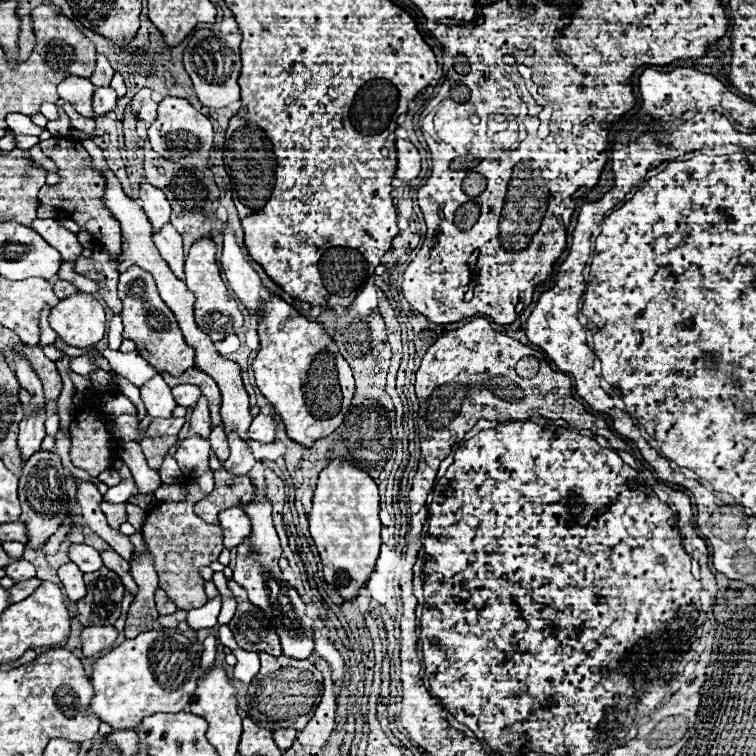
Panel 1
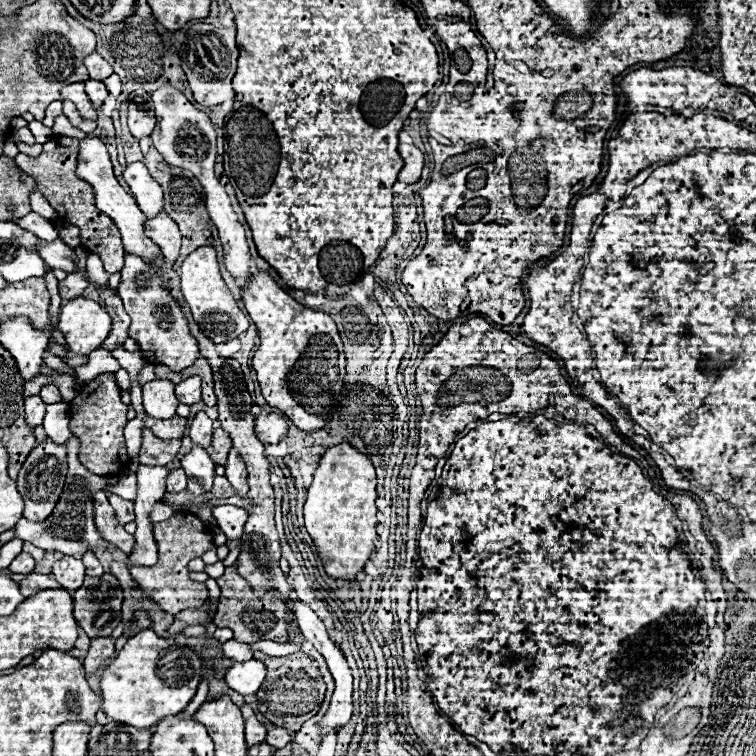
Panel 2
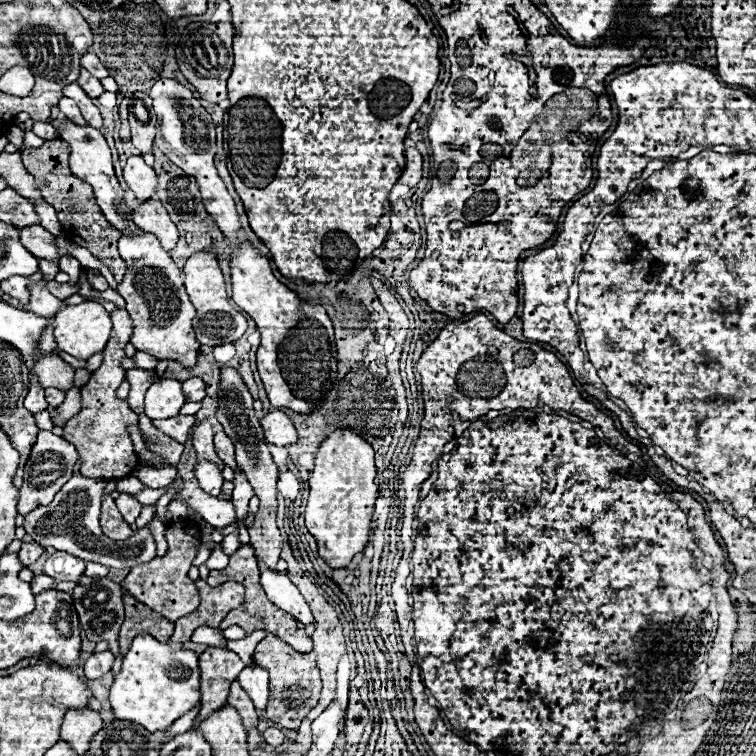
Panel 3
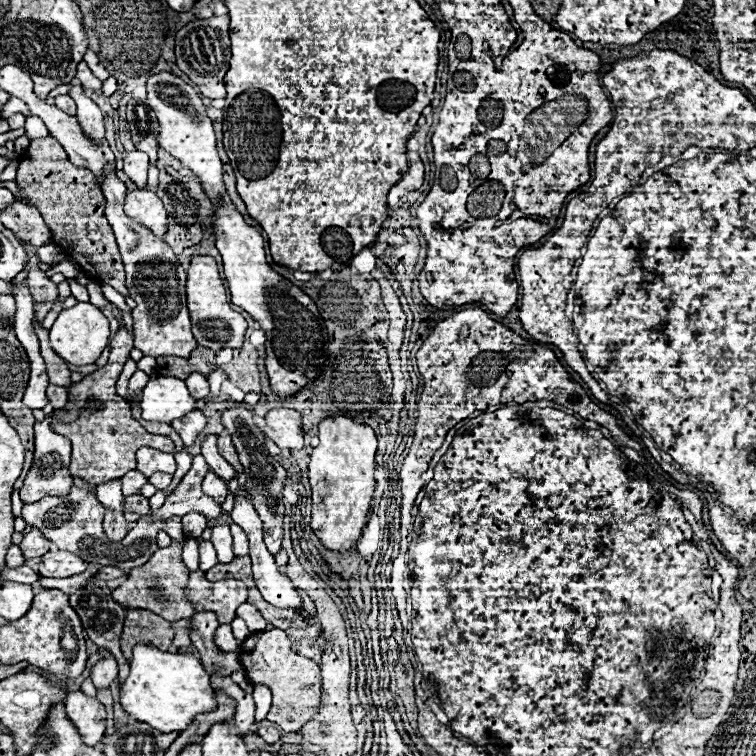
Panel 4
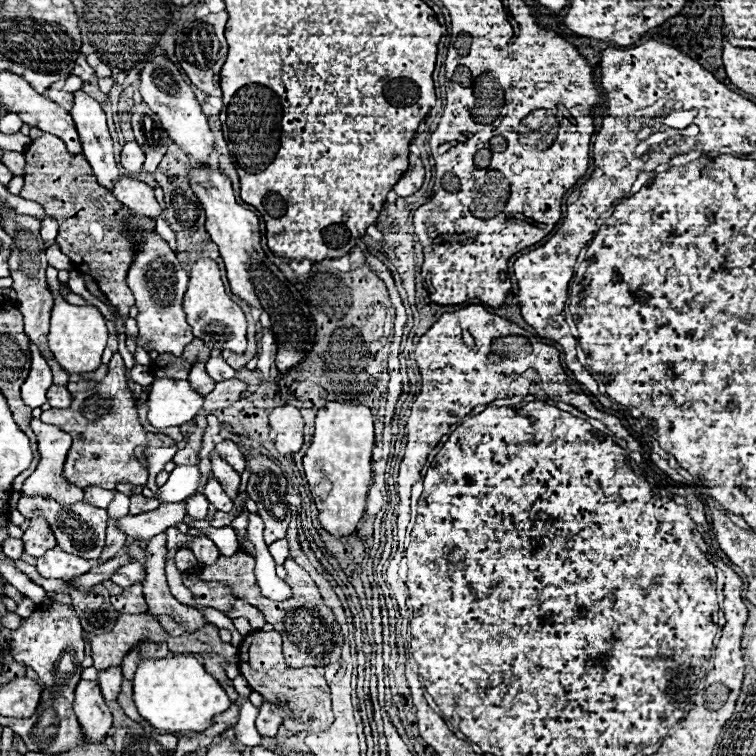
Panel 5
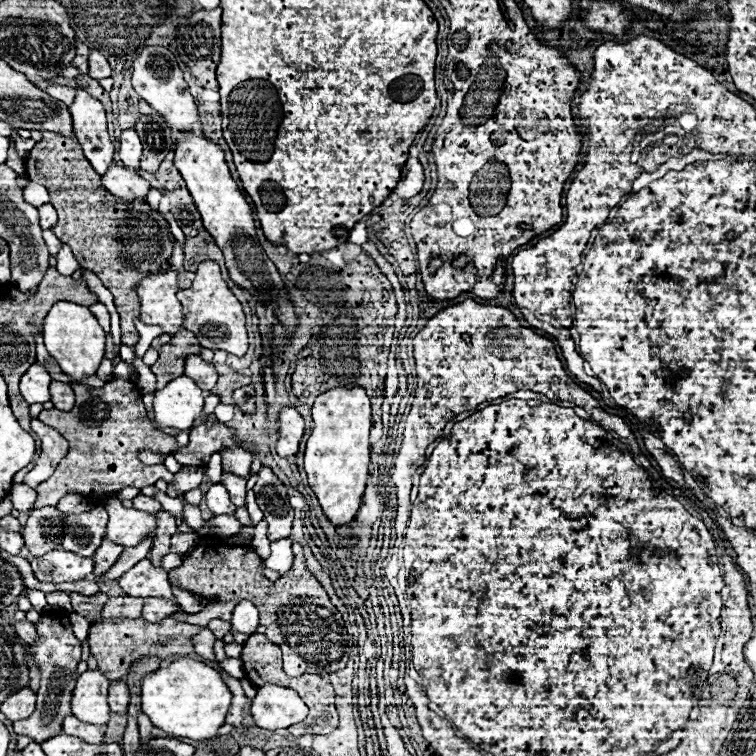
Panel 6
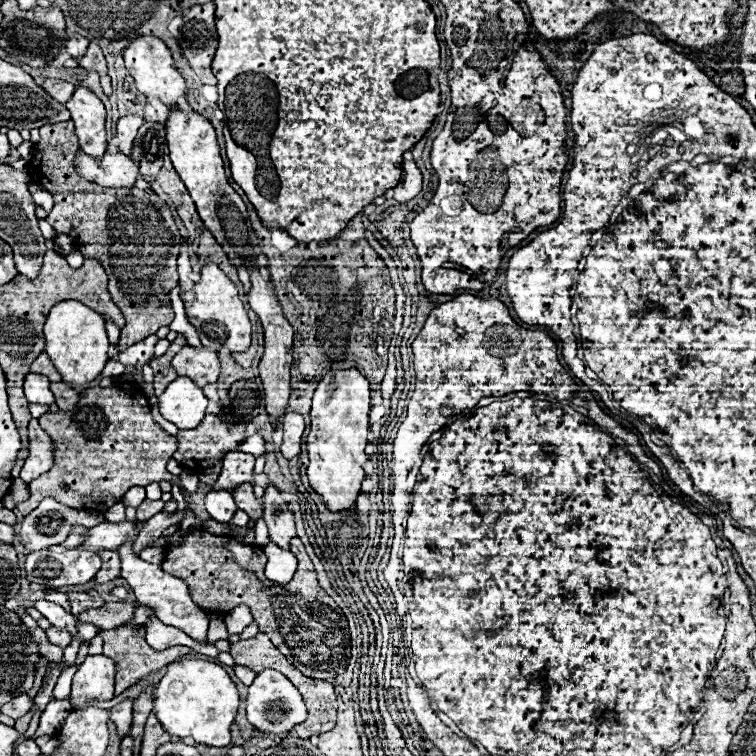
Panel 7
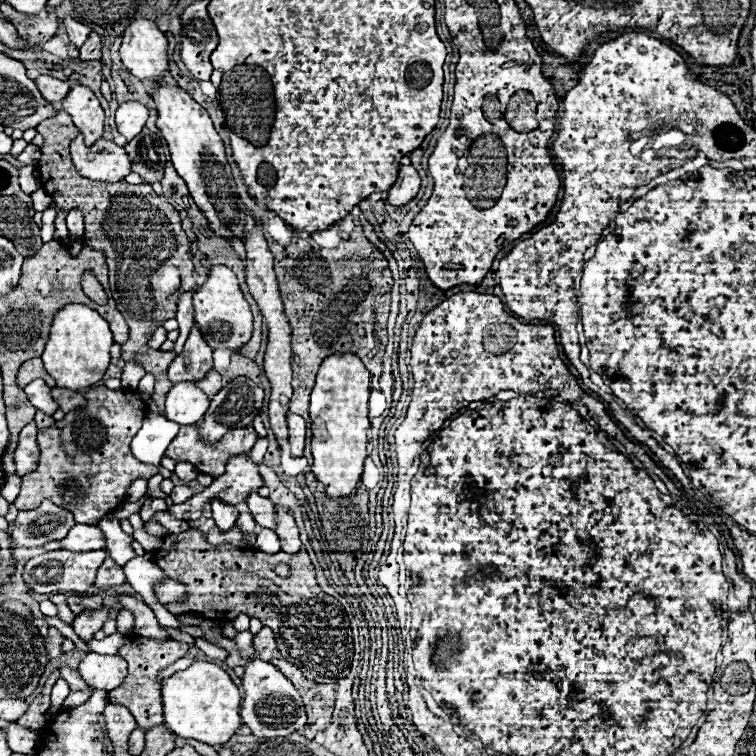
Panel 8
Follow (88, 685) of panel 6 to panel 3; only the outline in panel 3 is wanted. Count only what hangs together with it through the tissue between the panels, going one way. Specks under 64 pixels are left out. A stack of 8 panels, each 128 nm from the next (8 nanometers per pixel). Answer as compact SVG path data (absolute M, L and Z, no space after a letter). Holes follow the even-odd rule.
M92 708L84 710L68 710L64 714L64 724L60 738L68 742L78 754L88 752L88 746L92 738L102 730L102 718L100 712L94 712Z

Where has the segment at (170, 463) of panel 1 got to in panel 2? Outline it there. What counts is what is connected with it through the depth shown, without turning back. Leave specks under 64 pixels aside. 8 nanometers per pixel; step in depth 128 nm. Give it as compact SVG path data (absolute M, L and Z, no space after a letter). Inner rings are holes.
M172 470L166 480L166 490L170 494L182 492L188 486L188 476L182 470Z

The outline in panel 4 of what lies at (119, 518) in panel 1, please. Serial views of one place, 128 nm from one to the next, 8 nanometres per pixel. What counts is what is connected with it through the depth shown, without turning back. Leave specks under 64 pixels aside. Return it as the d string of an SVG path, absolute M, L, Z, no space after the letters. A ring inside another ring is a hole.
M134 494L134 496L126 496L124 500L124 518L128 522L136 522L138 518L150 514L150 502L148 498L140 496L140 494Z

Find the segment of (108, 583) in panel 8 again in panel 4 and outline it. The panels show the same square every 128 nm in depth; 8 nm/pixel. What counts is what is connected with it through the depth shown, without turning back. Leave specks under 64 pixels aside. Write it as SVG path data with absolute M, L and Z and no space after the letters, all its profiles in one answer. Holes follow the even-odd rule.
M106 510L104 516L104 532L112 542L120 542L124 538L124 534L128 534L128 522L124 520L124 516L120 512L114 510Z

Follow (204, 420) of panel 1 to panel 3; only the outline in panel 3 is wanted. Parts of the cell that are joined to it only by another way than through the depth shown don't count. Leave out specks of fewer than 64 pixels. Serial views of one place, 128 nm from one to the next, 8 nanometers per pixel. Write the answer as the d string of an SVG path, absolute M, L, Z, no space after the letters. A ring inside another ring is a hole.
M200 422L194 426L192 444L194 444L194 450L198 452L198 458L210 460L218 468L224 468L224 464L220 462L220 458L216 458L216 452L214 452L214 432L212 432L210 422Z

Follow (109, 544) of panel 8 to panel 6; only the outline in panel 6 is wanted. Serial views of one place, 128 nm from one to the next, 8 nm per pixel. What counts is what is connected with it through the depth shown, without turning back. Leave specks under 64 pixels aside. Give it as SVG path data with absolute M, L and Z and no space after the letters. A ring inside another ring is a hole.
M142 560L120 576L120 586L128 596L136 598L168 598L176 602L166 570L156 568L150 560ZM200 628L196 636L192 636L192 642L194 642L194 650L196 654L200 654L202 658L208 658L208 660L214 660L214 634L208 630L208 628Z

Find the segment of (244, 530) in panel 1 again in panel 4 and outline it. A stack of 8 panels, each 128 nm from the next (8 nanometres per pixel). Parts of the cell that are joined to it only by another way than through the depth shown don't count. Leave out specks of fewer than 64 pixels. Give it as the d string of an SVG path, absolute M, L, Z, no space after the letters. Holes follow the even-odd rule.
M196 454L189 472L182 478L176 492L166 498L164 506L152 510L150 516L164 520L164 522L172 516L182 518L188 512L200 512L206 518L218 518L222 514L220 504L216 504L212 498L208 498L201 488L202 478L208 470L210 470L210 466L204 462L202 454Z

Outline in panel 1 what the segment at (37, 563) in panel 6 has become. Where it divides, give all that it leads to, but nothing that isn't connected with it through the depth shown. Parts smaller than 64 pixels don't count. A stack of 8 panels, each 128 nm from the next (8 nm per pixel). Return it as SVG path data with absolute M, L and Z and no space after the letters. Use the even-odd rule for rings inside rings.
M74 562L62 564L58 568L58 576L62 580L62 586L64 586L64 592L66 592L68 600L78 602L80 598L84 598L86 586L84 586L84 580L82 580L82 572L78 570L78 566Z

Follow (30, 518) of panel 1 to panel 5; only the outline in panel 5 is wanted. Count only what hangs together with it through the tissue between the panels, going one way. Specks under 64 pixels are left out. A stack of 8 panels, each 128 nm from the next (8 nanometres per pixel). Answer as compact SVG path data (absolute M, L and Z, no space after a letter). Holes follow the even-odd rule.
M32 418L30 422L36 438L38 438L38 450L40 450L40 464L38 468L34 470L34 474L30 474L22 486L22 494L26 496L50 496L50 498L56 498L56 502L60 502L62 506L70 506L72 502L82 502L84 500L84 490L82 488L76 488L72 484L68 484L64 478L62 478L62 466L64 466L64 458L66 458L66 452L72 444L72 438L62 432L60 428L56 426L50 426L38 418Z

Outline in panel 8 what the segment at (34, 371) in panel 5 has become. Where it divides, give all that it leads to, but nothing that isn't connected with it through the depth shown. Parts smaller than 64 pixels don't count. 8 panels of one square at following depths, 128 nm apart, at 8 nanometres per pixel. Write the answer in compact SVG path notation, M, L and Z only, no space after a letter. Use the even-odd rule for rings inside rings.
M34 380L34 382L30 382L30 384L24 388L24 392L26 392L28 400L32 402L32 406L34 406L36 410L42 410L46 416L52 416L52 414L58 410L56 402L52 400L50 388L44 384L44 380Z

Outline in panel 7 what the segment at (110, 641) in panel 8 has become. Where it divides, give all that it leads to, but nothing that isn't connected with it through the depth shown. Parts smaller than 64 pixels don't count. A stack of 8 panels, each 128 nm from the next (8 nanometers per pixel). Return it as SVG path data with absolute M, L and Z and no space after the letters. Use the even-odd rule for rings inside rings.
M38 600L38 602L34 602L34 608L36 608L46 620L50 620L52 626L64 628L64 630L68 630L72 636L78 636L76 616L68 614L62 606L58 606L58 604L54 604L54 602L48 602L48 600Z

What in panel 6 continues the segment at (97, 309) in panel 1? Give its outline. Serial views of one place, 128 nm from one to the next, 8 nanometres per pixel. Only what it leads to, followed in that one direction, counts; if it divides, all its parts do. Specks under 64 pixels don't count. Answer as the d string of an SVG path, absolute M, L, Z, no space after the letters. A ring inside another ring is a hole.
M56 302L44 320L44 344L50 356L60 364L62 372L72 376L74 380L82 380L94 376L102 358L104 358L104 344L106 332L100 328L96 316L74 302Z

